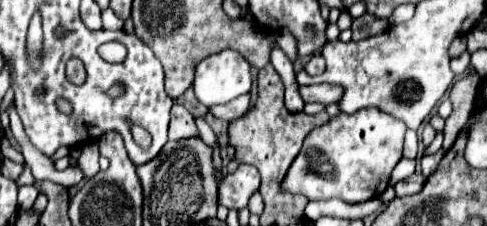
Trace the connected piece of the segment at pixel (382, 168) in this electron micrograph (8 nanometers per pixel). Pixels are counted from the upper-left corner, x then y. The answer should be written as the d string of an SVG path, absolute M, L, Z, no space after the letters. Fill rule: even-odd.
M373 106L357 114L339 114L305 138L281 188L291 194L303 194L307 200L339 198L347 204L361 204L377 198L387 188L395 164L403 156L403 136L405 122Z

